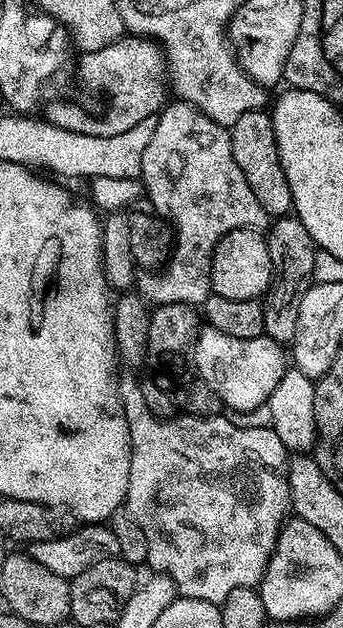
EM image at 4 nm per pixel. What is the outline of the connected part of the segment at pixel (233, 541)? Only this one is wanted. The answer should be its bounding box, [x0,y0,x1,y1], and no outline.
[118,375,291,606]

